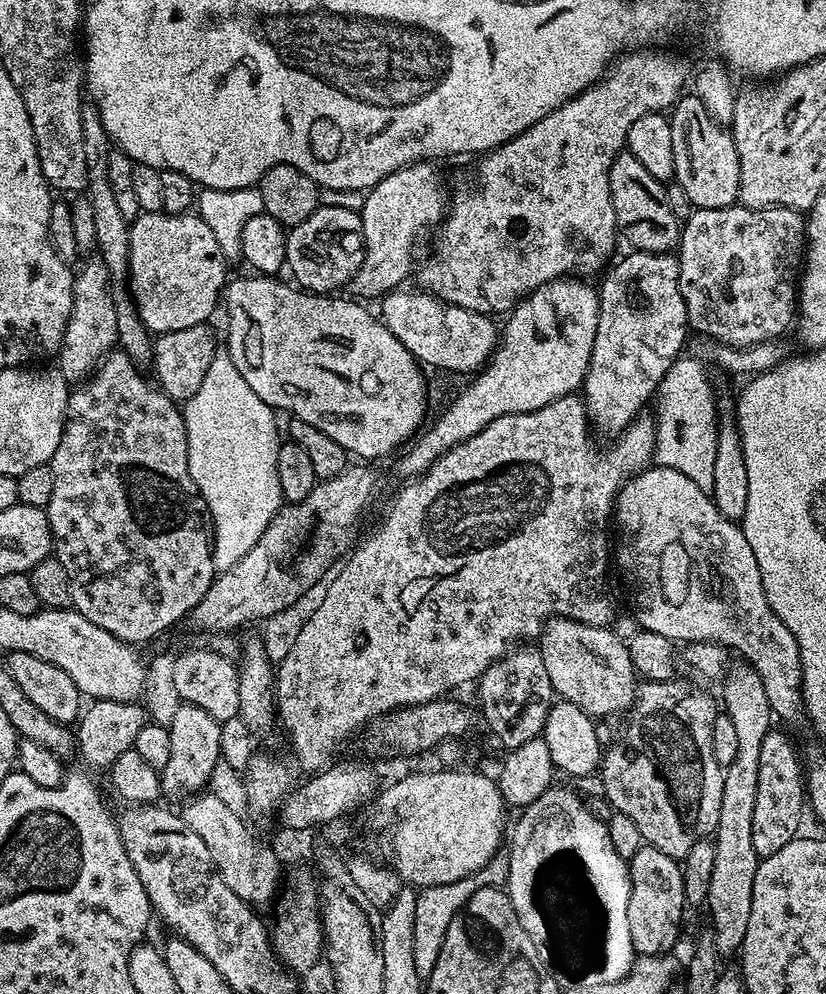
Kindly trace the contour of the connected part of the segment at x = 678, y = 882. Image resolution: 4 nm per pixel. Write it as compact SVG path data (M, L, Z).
M652 844L640 846L633 856L628 860L628 873L632 889L630 890L630 938L636 951L637 957L641 956L663 956L671 953L676 939L680 936L680 923L684 920L684 870L681 861L676 860L670 854L664 854L662 850Z

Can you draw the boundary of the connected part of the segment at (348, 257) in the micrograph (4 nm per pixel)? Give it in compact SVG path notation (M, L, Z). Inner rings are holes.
M332 204L329 208L317 206L314 214L300 224L291 225L287 233L286 268L292 271L291 279L301 289L312 294L335 293L342 284L347 285L355 276L364 257L364 231L359 211L339 208Z

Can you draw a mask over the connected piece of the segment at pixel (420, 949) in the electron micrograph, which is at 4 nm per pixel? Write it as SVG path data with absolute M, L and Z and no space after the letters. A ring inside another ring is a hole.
M498 854L483 866L482 870L464 879L459 879L458 882L442 883L440 886L426 887L417 891L413 954L419 976L427 978L433 972L446 930L449 929L449 922L461 913L477 890L485 887L501 887L507 883L507 879L508 859L505 855Z

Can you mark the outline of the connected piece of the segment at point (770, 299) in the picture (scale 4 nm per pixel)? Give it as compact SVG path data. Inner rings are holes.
M733 206L731 208L698 208L693 211L688 220L683 221L680 229L678 245L678 259L680 273L678 282L682 290L682 298L686 302L686 314L693 333L701 337L716 341L717 344L734 346L735 348L749 348L767 340L779 340L788 327L793 327L798 316L798 277L802 272L802 261L806 256L806 220L795 208L746 208Z

